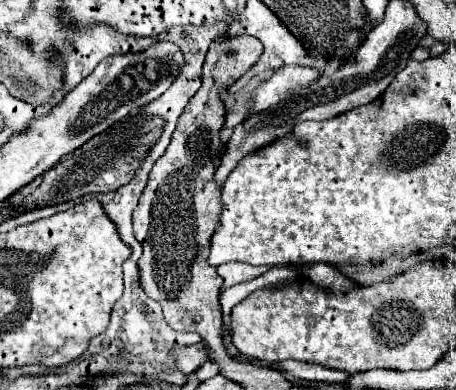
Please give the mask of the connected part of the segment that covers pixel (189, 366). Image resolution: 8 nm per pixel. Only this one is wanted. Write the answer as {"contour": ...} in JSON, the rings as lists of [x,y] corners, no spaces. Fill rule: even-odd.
{"contour":[[[203,342],[195,344],[195,346],[189,346],[189,348],[179,348],[175,352],[177,356],[177,366],[181,372],[185,374],[193,374],[199,366],[203,366],[209,356],[207,356],[207,346]]]}

